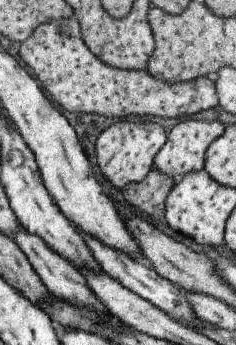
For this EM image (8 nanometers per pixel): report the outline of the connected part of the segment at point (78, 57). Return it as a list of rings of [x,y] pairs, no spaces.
[[[73,16],[35,27],[20,44],[17,54],[26,68],[31,68],[45,92],[61,108],[72,113],[93,113],[105,118],[125,118],[129,114],[175,118],[184,114],[185,118],[189,118],[195,112],[218,104],[214,81],[210,76],[182,83],[166,83],[153,78],[145,69],[128,71],[103,64],[82,41],[80,26]]]

